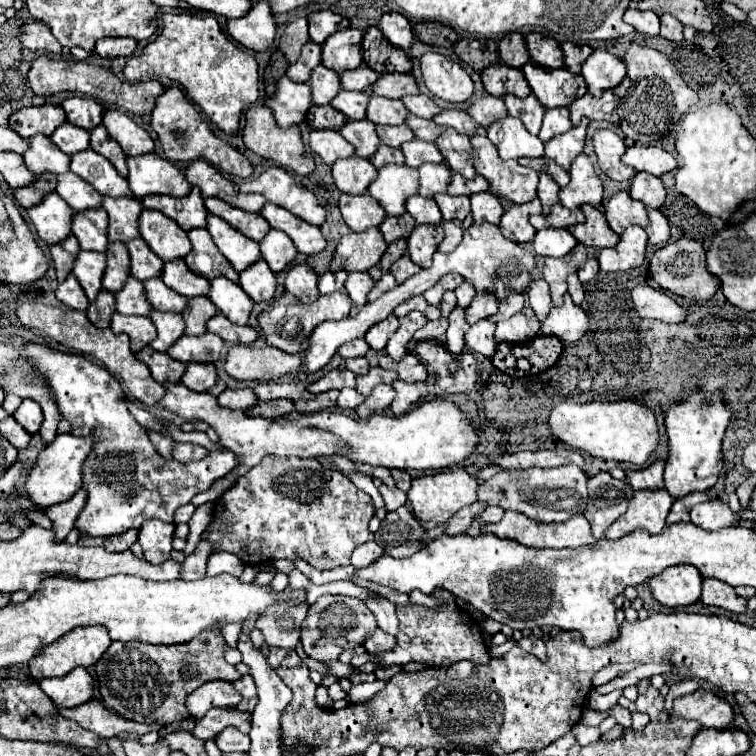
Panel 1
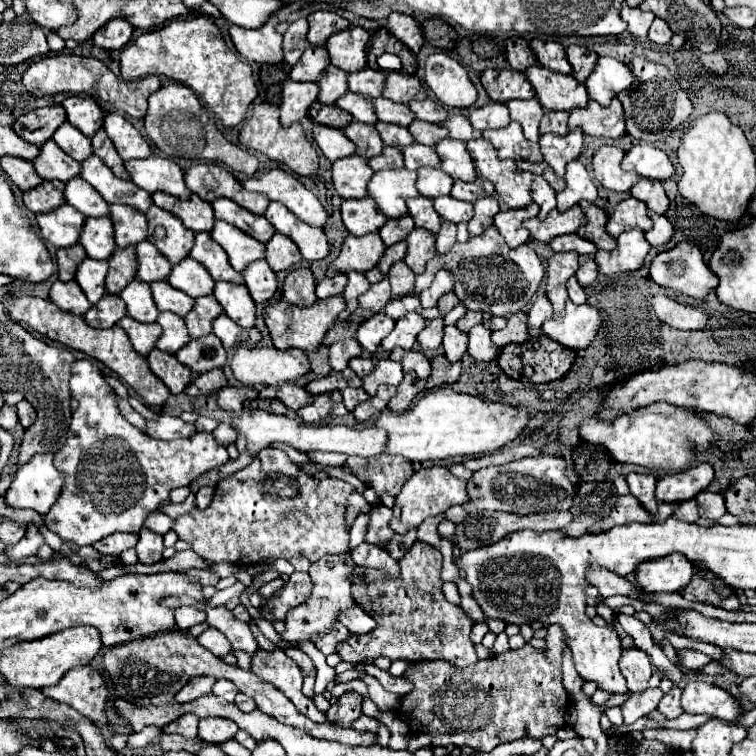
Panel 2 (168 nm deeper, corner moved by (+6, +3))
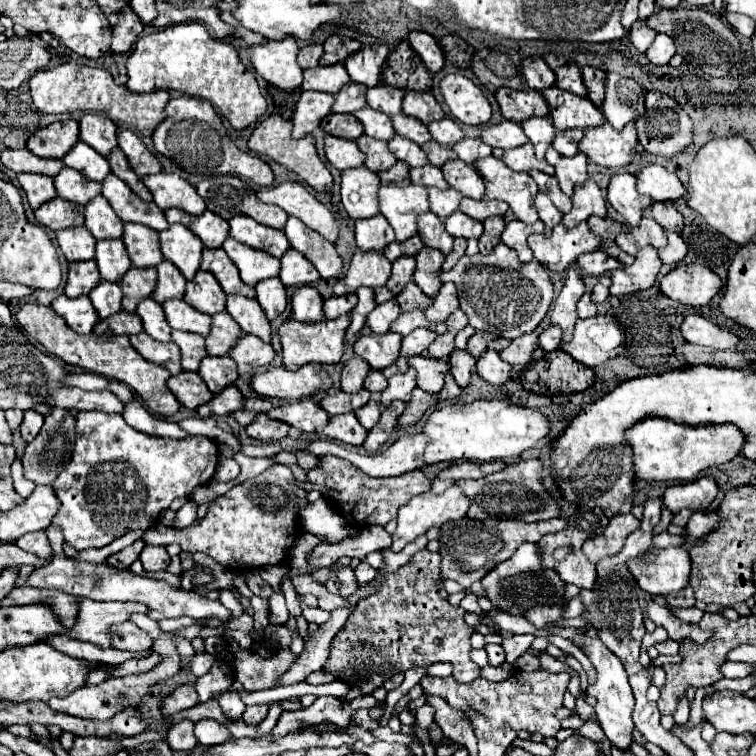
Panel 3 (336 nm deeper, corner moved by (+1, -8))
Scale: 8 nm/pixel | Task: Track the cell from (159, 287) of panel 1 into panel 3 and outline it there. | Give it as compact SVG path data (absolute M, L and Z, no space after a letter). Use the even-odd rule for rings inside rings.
M172 299L172 301L166 301L162 307L164 307L166 319L168 319L172 329L188 331L188 333L198 333L202 337L206 337L210 333L212 317L192 309L186 301Z

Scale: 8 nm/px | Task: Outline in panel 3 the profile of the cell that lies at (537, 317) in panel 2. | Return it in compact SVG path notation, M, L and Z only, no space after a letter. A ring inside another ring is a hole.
M550 325L548 329L544 329L540 333L540 351L548 353L548 351L558 349L560 347L560 339L562 339L562 331L558 331L558 327Z

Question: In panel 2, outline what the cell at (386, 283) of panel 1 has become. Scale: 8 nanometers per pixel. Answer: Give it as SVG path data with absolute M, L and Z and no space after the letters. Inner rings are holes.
M383 278L377 284L371 284L371 288L359 296L359 306L361 308L369 308L369 310L383 310L383 306L389 302L391 298L391 288L389 288L389 280Z

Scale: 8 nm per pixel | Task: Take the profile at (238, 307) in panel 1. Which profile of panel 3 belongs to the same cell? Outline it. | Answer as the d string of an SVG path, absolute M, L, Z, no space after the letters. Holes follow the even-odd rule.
M230 295L228 301L226 301L226 311L234 317L234 321L240 325L240 329L244 333L256 335L264 343L272 341L270 321L266 319L266 315L264 315L264 311L262 311L262 307L258 305L256 299Z

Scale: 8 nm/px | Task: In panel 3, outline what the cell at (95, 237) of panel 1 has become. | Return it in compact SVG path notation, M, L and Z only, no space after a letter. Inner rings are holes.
M108 239L96 243L96 263L104 281L118 283L122 275L132 267L128 251L120 239Z

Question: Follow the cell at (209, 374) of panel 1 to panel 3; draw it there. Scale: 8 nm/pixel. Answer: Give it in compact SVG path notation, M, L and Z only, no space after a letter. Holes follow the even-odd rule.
M230 385L222 393L214 395L214 399L208 403L208 407L218 417L230 415L230 413L234 413L234 411L244 407L244 397L242 397L242 393L234 385Z

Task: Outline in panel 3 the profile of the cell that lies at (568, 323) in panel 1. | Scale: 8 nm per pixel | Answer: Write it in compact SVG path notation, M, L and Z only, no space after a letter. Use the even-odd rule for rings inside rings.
M596 315L596 317L588 317L588 319L578 319L576 321L576 327L574 327L574 337L570 343L562 343L562 349L572 355L578 363L586 365L586 367L598 367L602 363L606 363L608 359L620 355L625 347L622 347L622 344L625 342L625 334L622 330L622 327L614 321L614 317L610 315Z

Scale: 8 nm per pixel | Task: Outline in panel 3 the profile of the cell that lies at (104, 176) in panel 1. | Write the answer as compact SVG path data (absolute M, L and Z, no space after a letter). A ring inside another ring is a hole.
M112 173L102 183L102 195L124 223L142 223L156 231L166 231L170 227L154 201L142 201L122 179L114 177Z

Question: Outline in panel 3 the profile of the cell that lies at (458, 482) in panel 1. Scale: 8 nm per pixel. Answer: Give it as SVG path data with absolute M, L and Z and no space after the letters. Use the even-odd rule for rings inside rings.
M458 485L448 487L442 495L422 493L398 511L398 527L392 535L392 551L402 551L430 527L440 527L446 521L462 519L468 511L468 499Z

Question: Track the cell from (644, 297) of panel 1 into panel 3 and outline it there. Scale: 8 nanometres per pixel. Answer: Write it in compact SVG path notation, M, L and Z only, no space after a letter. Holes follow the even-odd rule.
M688 315L684 319L682 335L694 345L704 345L712 349L734 349L734 345L738 345L740 341L734 333L720 329L718 325L700 315Z

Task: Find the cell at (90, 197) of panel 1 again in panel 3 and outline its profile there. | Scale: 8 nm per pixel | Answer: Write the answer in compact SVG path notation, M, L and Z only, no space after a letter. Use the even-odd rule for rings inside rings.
M102 195L90 201L86 205L86 229L94 235L94 239L120 239L122 237L122 227L124 223L114 215L114 209Z

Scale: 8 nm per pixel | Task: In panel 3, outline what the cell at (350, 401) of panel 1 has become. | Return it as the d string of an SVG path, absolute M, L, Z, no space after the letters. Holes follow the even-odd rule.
M370 399L370 401L366 403L366 407L362 407L362 409L356 411L356 417L358 417L358 421L362 423L362 427L364 427L366 431L370 431L370 429L380 421L380 405L378 405L374 399Z

